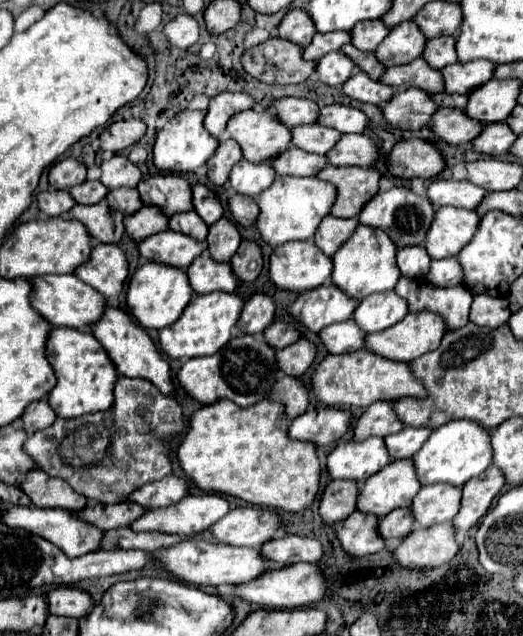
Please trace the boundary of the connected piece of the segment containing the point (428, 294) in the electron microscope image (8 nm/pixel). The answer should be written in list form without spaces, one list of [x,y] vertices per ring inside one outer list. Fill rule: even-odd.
[[[406,277],[398,279],[398,285],[394,287],[400,297],[404,297],[410,305],[410,311],[424,311],[430,309],[434,313],[440,313],[448,329],[460,329],[462,325],[468,323],[470,315],[470,305],[474,295],[466,287],[448,287],[448,289],[438,289],[426,281],[410,281]]]

